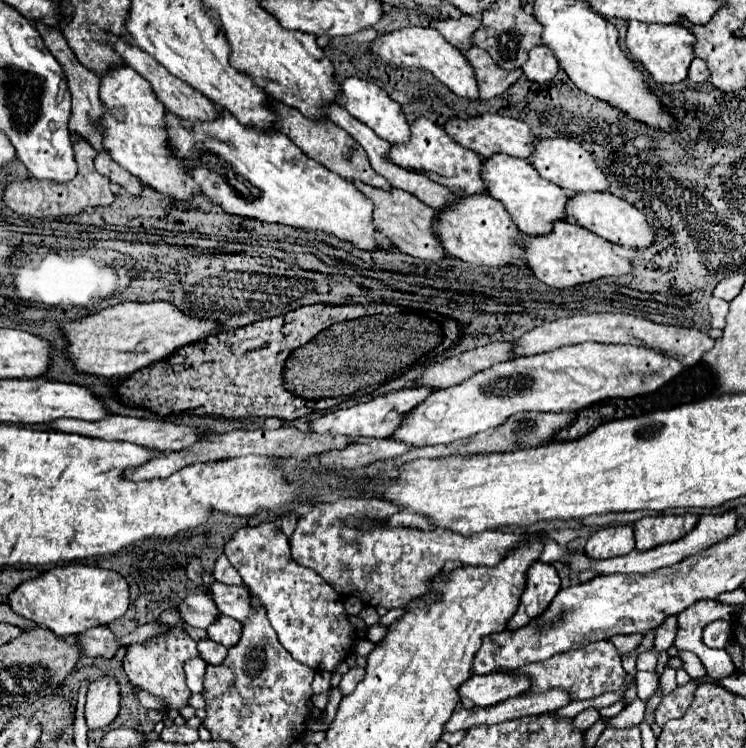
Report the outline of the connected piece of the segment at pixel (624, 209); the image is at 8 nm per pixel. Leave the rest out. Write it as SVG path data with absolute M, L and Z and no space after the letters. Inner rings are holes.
M575 192L569 198L565 212L567 212L567 218L573 218L579 226L587 228L589 232L613 244L625 244L629 248L643 248L653 242L653 230L647 226L645 216L635 206L631 206L629 202L609 192Z

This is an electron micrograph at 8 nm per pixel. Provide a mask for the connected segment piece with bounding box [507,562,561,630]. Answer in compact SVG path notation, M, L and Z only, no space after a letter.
M535 562L527 570L527 582L525 582L519 608L507 622L507 628L517 630L529 624L535 616L543 614L551 604L551 600L555 598L555 594L559 592L559 588L561 588L561 578L553 568L553 564Z

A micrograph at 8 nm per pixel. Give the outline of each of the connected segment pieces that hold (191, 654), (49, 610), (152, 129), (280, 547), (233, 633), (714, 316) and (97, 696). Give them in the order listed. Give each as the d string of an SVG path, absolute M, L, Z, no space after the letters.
M177 606L163 610L159 622L167 624L171 628L141 644L129 644L125 660L123 660L123 668L125 668L125 674L129 676L129 682L135 686L141 686L149 694L161 698L165 704L165 710L171 710L171 708L181 710L189 704L189 696L191 696L191 690L187 688L187 682L185 682L183 664L191 658L197 658L199 650L197 650L197 642L191 636L187 636L187 632L183 628L185 622L181 618Z
M67 564L43 572L39 580L27 580L27 584L21 584L17 592L11 594L9 602L19 616L47 626L57 636L73 636L121 618L129 608L129 584L115 570Z
M119 64L109 68L105 74L101 74L101 88L99 88L99 96L101 102L105 104L105 114L93 122L93 126L97 126L103 132L103 148L111 154L111 158L123 166L127 172L131 172L133 176L137 176L143 184L159 190L161 194L173 196L177 200L187 200L189 196L193 196L197 192L195 182L191 180L191 176L187 176L187 172L183 172L183 168L179 168L179 164L175 164L175 158L171 154L171 150L167 148L167 134L165 134L165 106L157 100L157 96L153 94L149 82L139 76L133 68Z
M265 522L241 528L225 544L225 556L267 610L269 622L287 652L317 672L335 672L355 644L355 628L347 622L341 596L315 570L303 568L291 558L289 538L279 526Z
M219 616L217 622L207 630L209 638L223 644L225 648L233 648L241 640L241 628L243 624L237 620L231 620L229 616Z
M711 298L709 300L709 312L711 312L711 328L725 328L729 302L721 300L721 298Z
M109 674L91 682L85 702L85 722L89 730L107 728L119 712L119 686Z

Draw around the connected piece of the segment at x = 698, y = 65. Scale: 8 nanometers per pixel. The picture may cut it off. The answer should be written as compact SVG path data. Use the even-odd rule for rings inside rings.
M695 58L695 60L691 62L691 66L689 66L689 76L687 76L687 80L689 80L689 82L705 82L707 78L709 78L707 64L705 64L703 60Z

